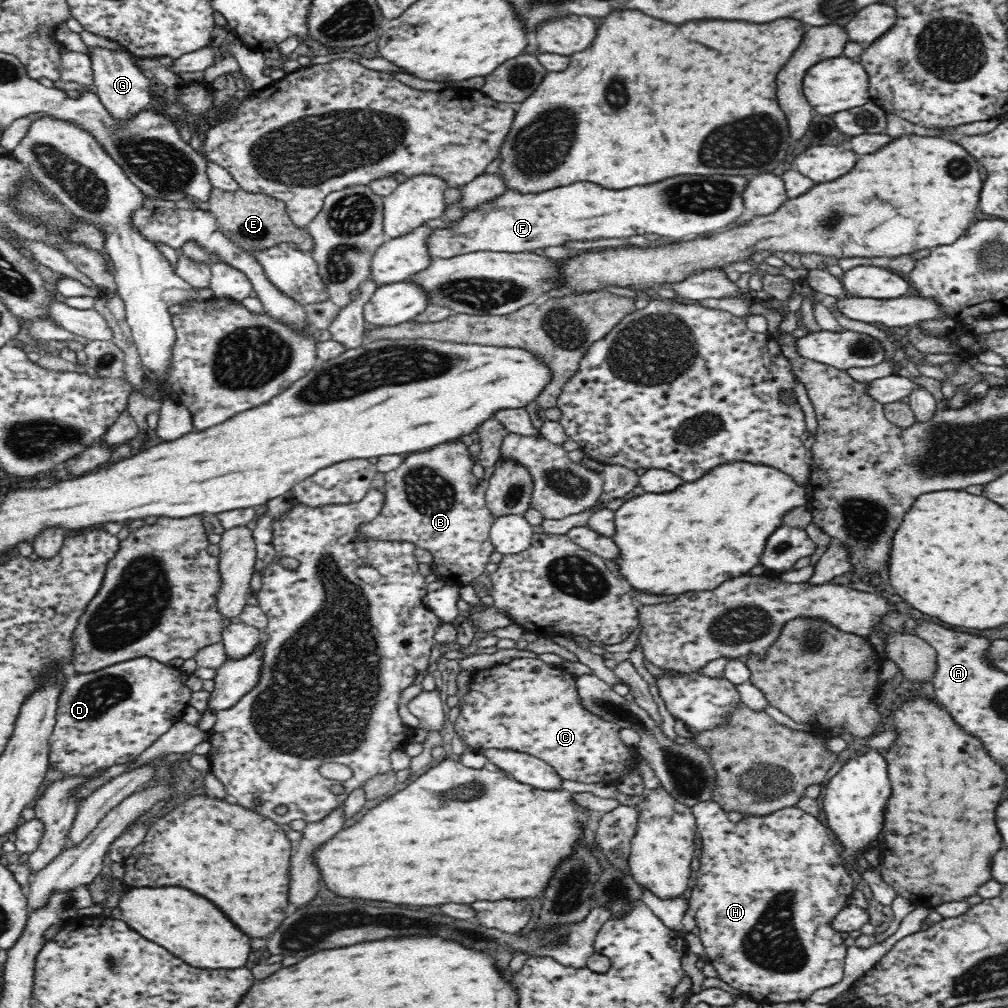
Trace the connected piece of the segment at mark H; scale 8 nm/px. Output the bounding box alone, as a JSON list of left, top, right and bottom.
[688,801,855,1005]

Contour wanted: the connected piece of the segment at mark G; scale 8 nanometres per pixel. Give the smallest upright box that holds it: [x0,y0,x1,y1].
[91,47,150,121]

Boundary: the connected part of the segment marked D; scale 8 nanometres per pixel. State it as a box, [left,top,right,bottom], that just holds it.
[49,656,192,778]

